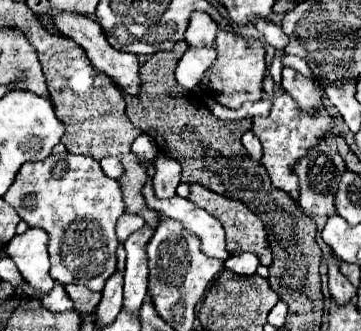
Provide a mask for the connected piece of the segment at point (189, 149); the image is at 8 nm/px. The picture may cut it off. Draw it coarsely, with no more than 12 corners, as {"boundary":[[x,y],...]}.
{"boundary":[[180,41],[140,65],[132,125],[182,181],[264,221],[270,287],[288,315],[322,315],[316,223],[272,187],[222,121],[178,89]]}

